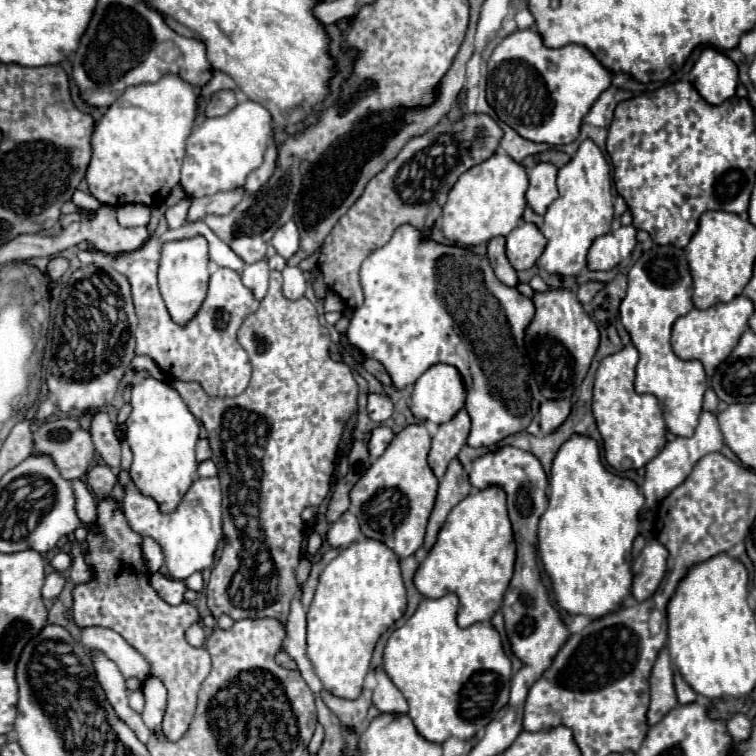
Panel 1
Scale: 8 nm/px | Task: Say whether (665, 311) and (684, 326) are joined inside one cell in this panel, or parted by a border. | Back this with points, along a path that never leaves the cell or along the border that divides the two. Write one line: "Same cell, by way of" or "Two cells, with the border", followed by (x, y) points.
Two cells, with the border (694, 308), (687, 315), (679, 317), (675, 321), (670, 342), (677, 357), (684, 360), (700, 361), (705, 368), (709, 381)

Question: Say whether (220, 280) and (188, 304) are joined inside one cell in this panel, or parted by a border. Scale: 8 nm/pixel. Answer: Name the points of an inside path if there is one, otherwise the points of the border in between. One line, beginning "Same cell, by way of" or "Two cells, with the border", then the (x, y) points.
Two cells, with the border (159, 289), (171, 319), (177, 325), (185, 326), (197, 315), (201, 305), (203, 305), (203, 301), (207, 298), (209, 279)

